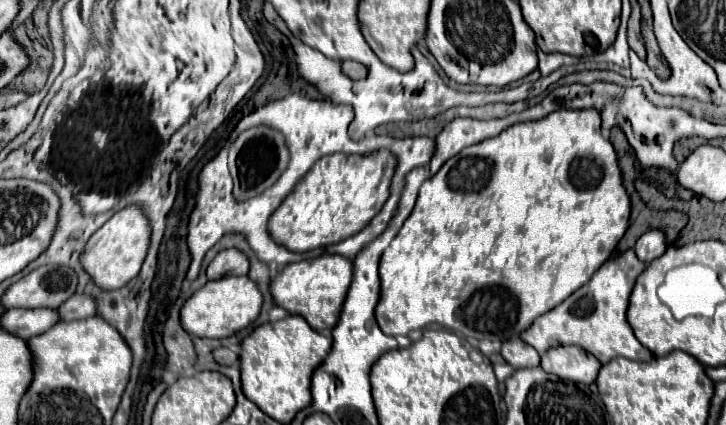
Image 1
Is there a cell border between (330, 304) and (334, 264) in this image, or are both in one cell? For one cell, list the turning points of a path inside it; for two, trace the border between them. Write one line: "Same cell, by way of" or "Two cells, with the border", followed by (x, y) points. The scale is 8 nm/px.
Same cell, by way of (342, 279)

